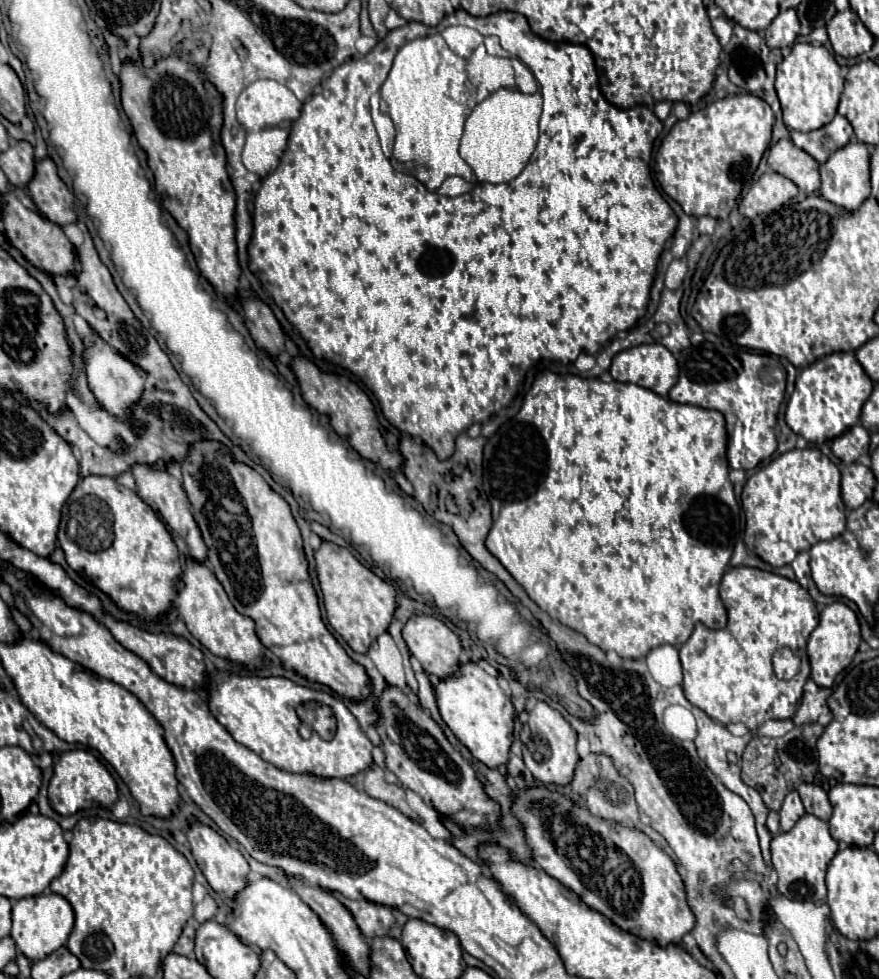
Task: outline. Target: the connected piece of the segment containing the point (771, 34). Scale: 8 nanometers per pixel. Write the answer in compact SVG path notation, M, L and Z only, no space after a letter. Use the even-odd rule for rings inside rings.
M795 9L781 11L765 31L765 39L771 49L783 49L793 45L797 35L799 35L799 19Z

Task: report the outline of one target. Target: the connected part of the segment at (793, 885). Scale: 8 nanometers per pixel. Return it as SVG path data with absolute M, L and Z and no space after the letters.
M805 813L791 831L779 833L771 841L771 859L773 869L779 875L777 889L781 895L789 897L791 901L823 901L827 895L825 889L825 871L827 863L839 851L839 843L831 837L829 825L819 817Z

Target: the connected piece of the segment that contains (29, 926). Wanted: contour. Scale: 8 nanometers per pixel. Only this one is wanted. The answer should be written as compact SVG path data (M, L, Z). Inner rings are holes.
M45 891L37 897L23 897L13 905L11 937L15 939L17 949L33 961L45 959L49 953L63 947L67 943L71 929L73 929L73 909L69 901L57 893Z

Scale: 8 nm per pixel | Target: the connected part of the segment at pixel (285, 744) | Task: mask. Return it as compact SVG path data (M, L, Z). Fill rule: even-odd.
M215 671L209 675L205 685L207 705L213 717L233 735L233 739L251 751L255 751L261 759L273 763L281 771L289 773L313 773L317 777L349 777L359 771L365 771L373 765L371 757L371 741L359 727L357 719L351 715L347 705L325 691L315 691L303 685L297 685L285 677L259 677L259 675L235 675L225 671ZM305 701L321 701L331 707L337 719L337 733L331 741L313 735L311 739L301 739L297 733L299 717L295 709Z

